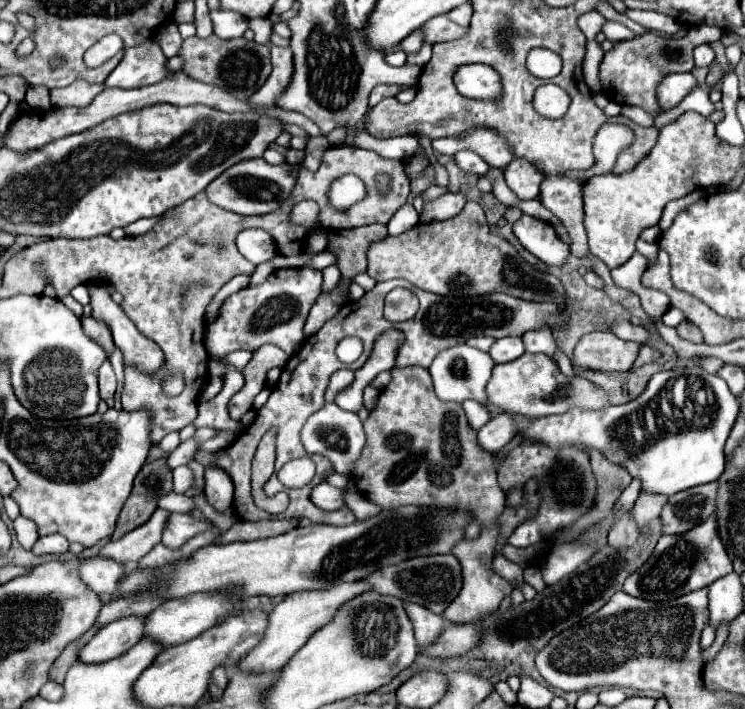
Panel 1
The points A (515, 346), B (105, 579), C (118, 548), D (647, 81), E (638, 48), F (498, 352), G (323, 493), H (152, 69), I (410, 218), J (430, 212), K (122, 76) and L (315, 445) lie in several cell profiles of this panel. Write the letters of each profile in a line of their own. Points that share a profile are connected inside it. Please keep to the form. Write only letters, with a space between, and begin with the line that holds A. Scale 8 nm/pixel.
A F
B
C
D E
G
H K
I
J
L

